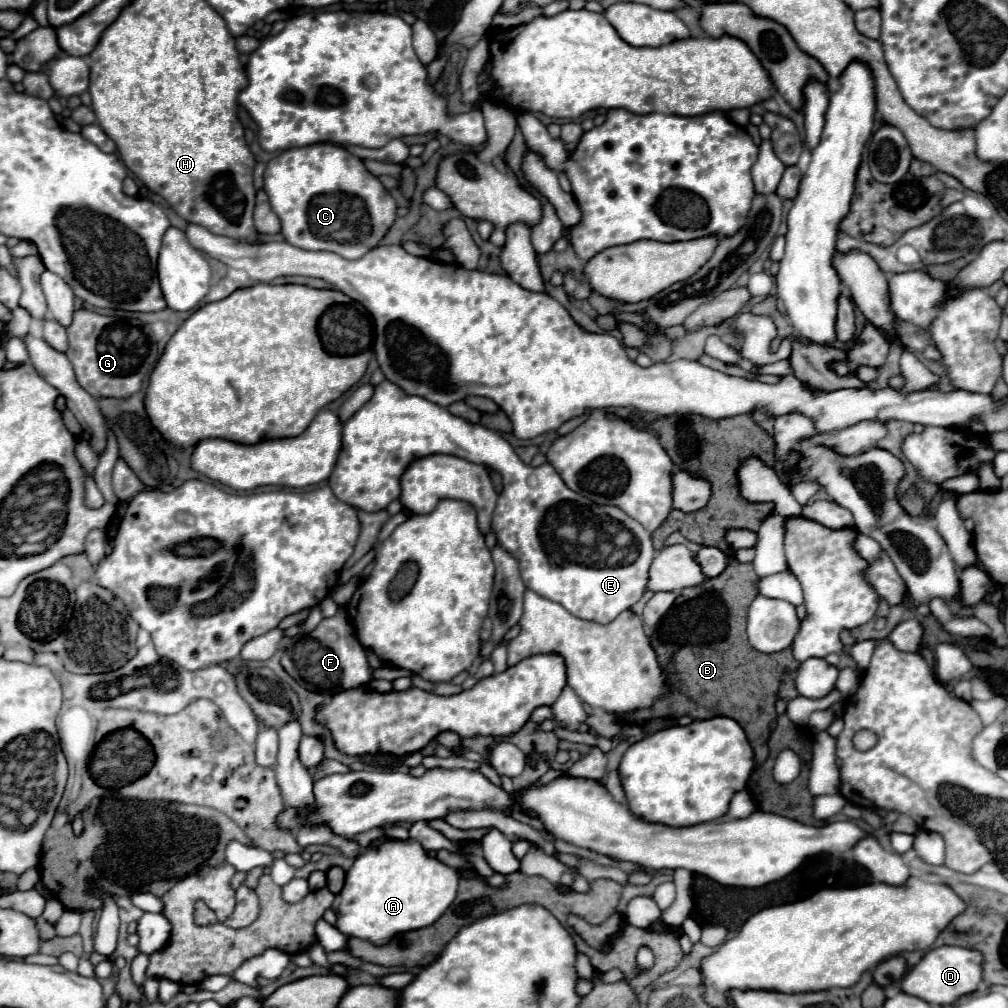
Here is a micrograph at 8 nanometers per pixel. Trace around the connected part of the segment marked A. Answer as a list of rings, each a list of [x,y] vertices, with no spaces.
[[[377,840],[369,852],[355,858],[343,890],[335,896],[335,928],[347,938],[387,944],[393,936],[425,928],[443,916],[455,900],[457,884],[457,872],[429,858],[417,840]]]

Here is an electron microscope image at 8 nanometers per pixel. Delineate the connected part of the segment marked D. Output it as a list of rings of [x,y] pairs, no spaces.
[[[941,946],[929,950],[919,964],[911,968],[911,972],[901,980],[899,990],[911,996],[917,996],[933,1006],[947,1006],[959,1000],[965,994],[971,994],[981,984],[981,952],[961,948],[961,946]]]

